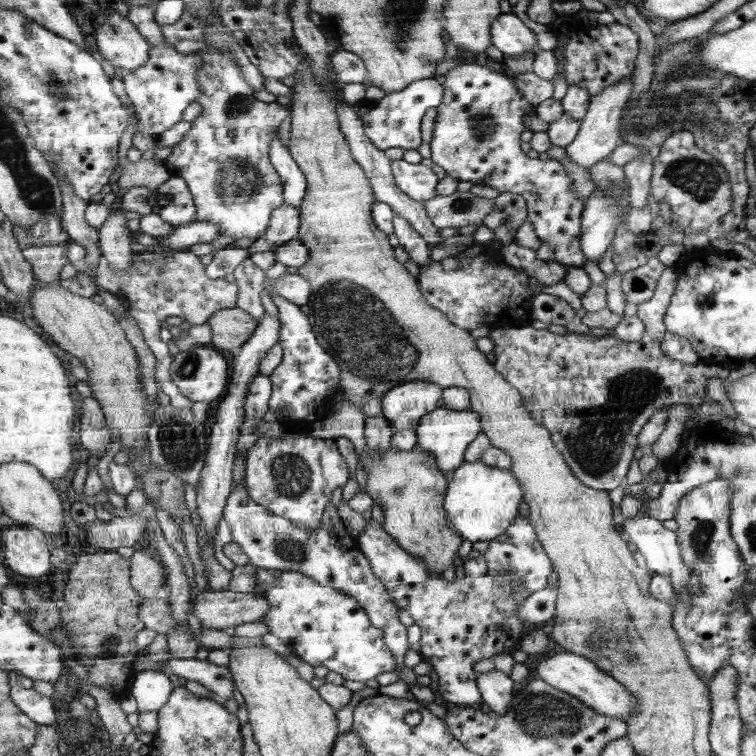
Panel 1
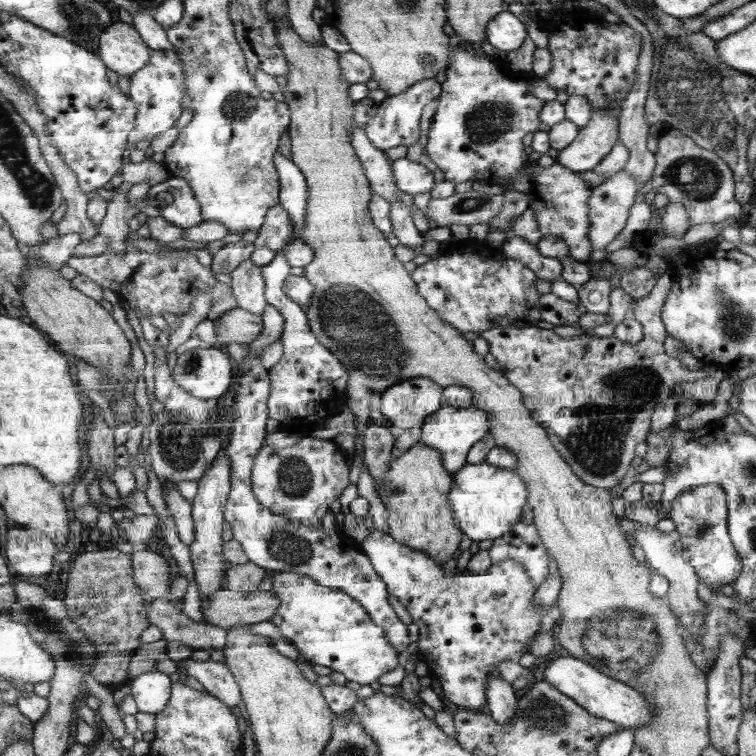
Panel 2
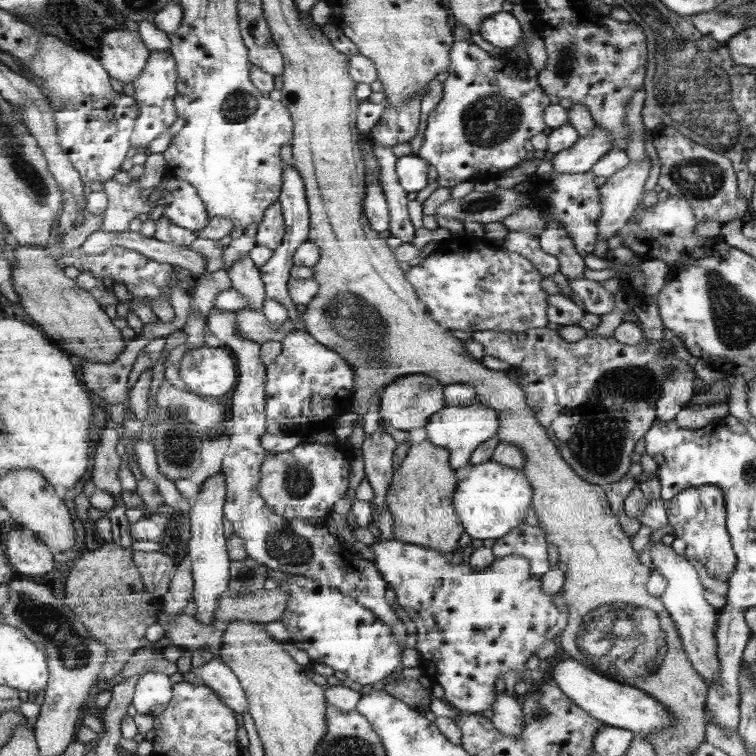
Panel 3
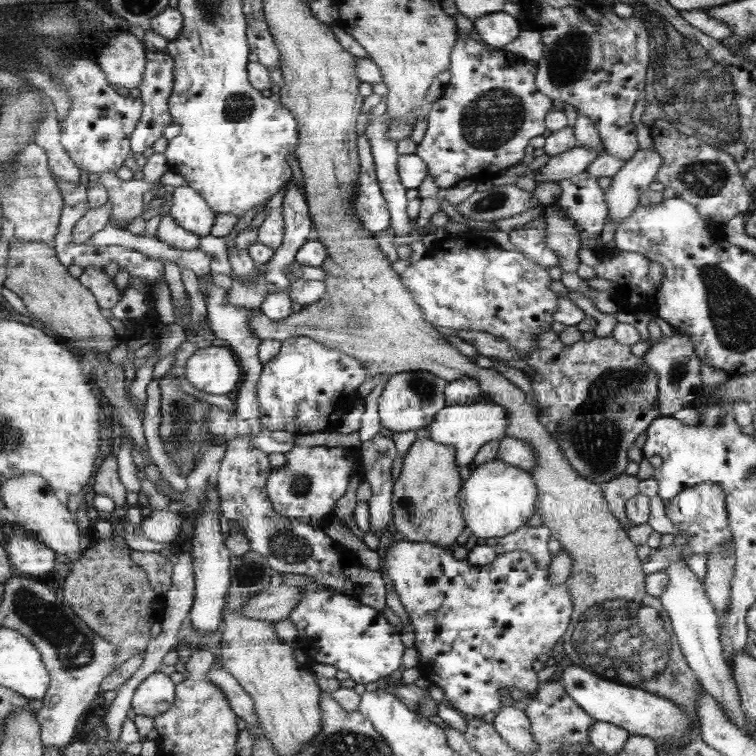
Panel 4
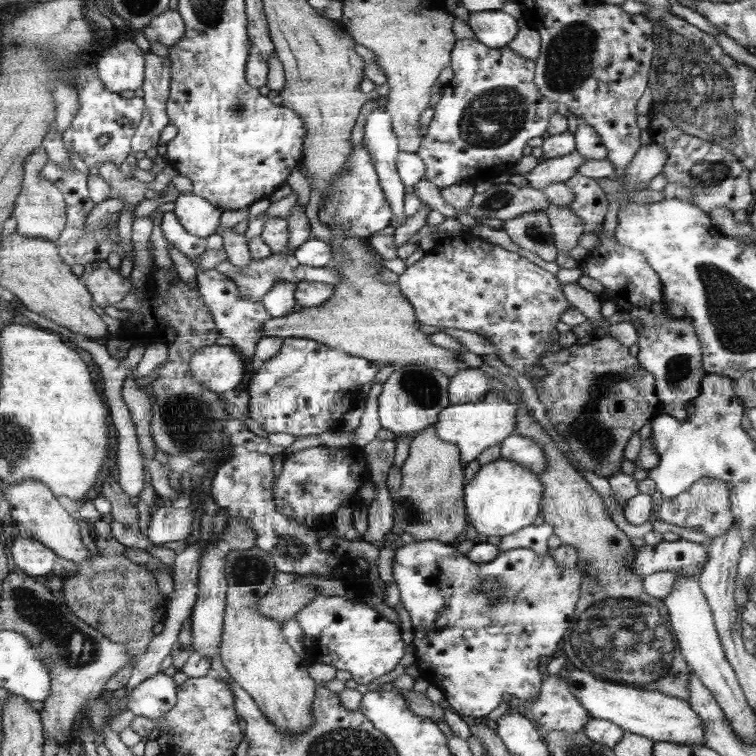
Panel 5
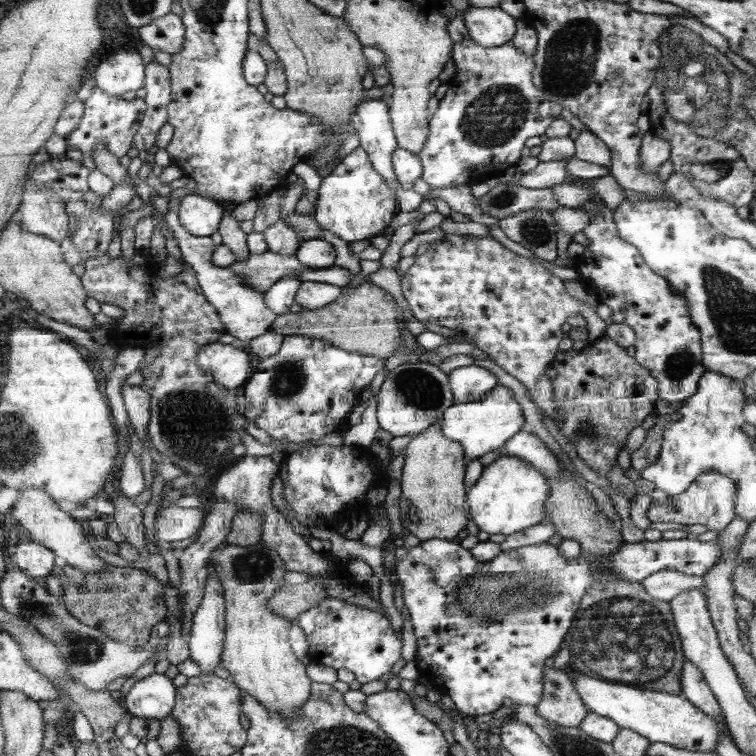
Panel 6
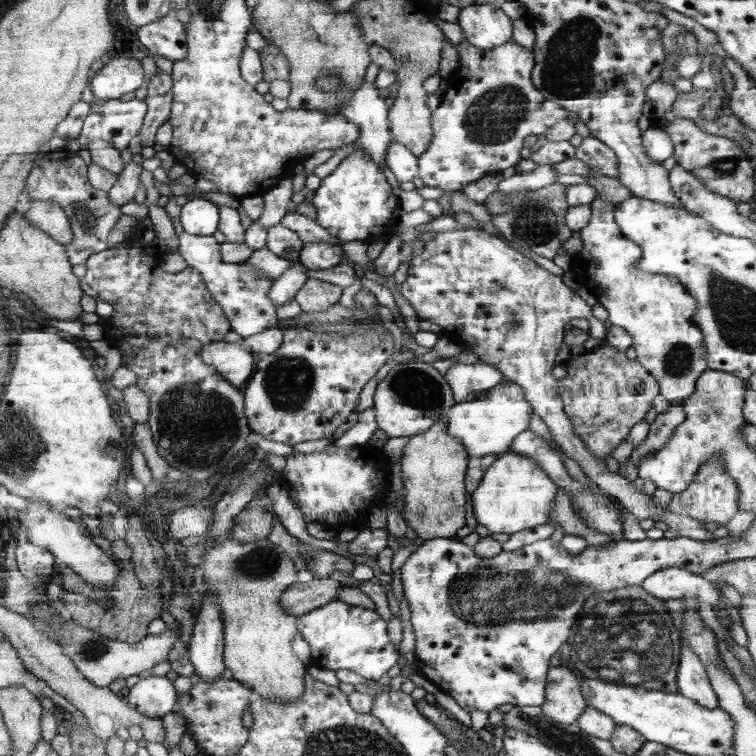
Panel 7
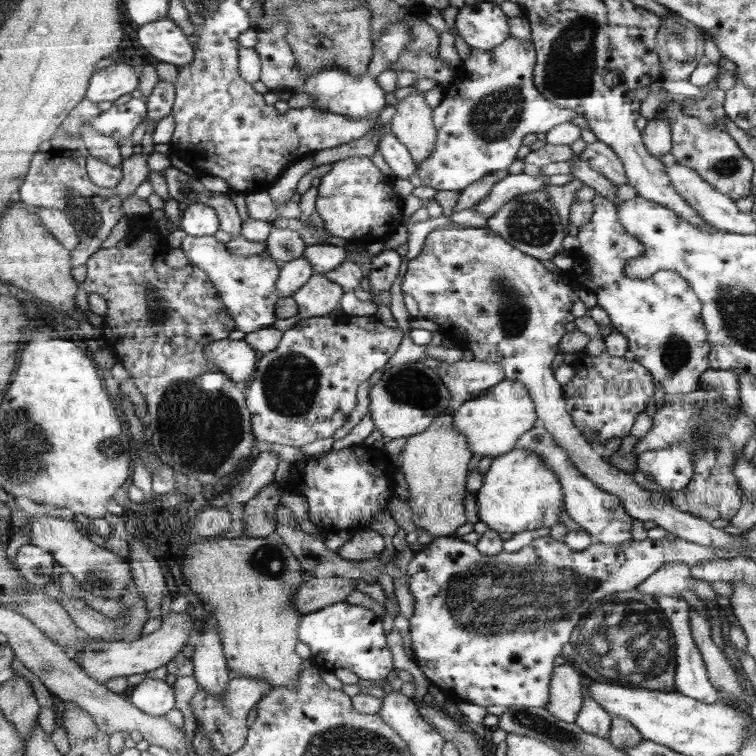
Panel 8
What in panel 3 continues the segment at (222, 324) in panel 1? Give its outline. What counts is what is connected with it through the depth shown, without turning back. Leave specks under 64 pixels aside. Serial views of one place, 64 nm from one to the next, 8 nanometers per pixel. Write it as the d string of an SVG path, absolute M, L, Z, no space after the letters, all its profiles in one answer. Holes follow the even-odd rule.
M240 309L236 311L234 317L234 328L238 336L254 340L260 345L269 340L281 341L289 331L292 331L292 327L296 327L292 320L278 326L276 323L270 323L261 310Z

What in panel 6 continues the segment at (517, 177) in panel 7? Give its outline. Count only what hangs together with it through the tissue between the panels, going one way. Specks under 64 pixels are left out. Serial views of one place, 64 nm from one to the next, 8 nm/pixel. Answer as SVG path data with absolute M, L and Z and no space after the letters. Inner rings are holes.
M568 159L540 161L534 170L523 173L519 180L506 182L506 184L537 189L552 188L555 184L565 182L567 176L566 162Z

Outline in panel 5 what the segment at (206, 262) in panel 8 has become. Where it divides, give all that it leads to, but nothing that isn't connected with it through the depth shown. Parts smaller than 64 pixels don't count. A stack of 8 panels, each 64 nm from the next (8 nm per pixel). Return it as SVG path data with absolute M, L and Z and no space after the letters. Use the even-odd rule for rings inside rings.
M173 211L165 212L160 224L162 232L172 246L185 254L191 261L196 255L206 251L206 238L200 238L190 234L183 226ZM196 268L196 279L198 292L204 298L208 308L211 309L220 332L226 338L230 338L232 340L231 346L243 354L250 366L254 366L254 372L250 375L255 374L258 363L255 362L254 348L256 348L256 342L263 336L262 325L264 325L264 321L272 316L268 314L268 310L264 308L262 302L254 302L254 300L244 298L238 292L236 282L230 280L228 276L224 276L222 272L218 272L216 268L210 268L210 270L198 270Z

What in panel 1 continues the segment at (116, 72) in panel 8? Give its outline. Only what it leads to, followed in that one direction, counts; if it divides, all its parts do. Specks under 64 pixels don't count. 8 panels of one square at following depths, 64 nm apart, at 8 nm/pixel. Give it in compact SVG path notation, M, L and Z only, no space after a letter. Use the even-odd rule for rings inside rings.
M118 11L106 16L106 21L96 30L100 54L114 67L135 71L150 59L151 44L135 24Z

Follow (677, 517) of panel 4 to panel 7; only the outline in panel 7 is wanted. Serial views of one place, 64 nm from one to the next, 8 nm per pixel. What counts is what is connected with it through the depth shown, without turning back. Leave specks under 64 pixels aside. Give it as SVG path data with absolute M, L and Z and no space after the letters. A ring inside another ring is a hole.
M711 461L700 468L695 480L686 491L673 494L667 510L674 514L690 516L700 522L716 522L720 524L719 526L725 526L739 511L738 491L736 482L722 469L722 466L717 461Z

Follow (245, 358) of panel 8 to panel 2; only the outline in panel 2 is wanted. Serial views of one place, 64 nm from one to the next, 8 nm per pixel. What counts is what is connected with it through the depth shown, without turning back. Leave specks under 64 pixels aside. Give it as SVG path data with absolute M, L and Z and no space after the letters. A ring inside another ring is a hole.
M218 345L198 347L178 355L172 374L188 394L206 401L213 398L222 401L232 384L230 358L218 350Z

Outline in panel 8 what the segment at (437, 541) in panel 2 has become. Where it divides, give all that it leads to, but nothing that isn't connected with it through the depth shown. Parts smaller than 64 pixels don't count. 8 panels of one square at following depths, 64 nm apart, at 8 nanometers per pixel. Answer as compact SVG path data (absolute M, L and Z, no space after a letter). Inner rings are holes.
M448 408L444 415L436 417L434 423L417 436L408 437L401 453L400 469L410 492L412 520L418 528L434 537L453 537L454 530L466 524L464 496L466 496L466 474L472 449L467 438L454 426L454 409Z

